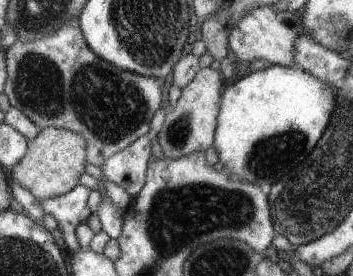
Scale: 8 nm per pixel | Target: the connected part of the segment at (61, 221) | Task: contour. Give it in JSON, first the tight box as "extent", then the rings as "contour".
{"extent":[39,185,91,252],"contour":[[[77,185],[65,194],[48,198],[39,199],[39,206],[45,214],[51,214],[57,222],[67,246],[71,252],[89,250],[88,247],[81,249],[75,239],[75,228],[84,222],[90,215],[87,207],[87,198],[91,189],[83,185]]]}

